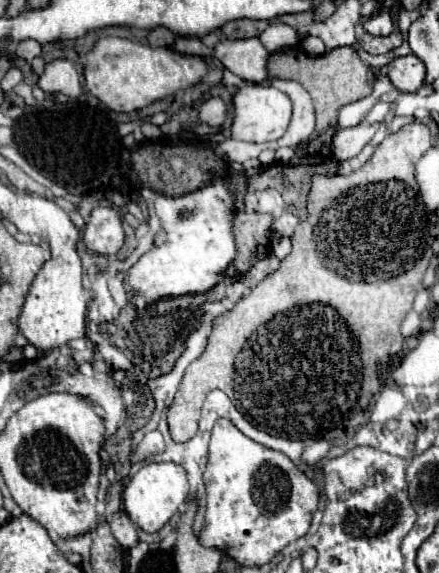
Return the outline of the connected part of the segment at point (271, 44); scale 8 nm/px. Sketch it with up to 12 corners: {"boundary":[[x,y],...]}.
{"boundary":[[281,22],[269,24],[259,40],[269,54],[299,44],[297,32]]}

